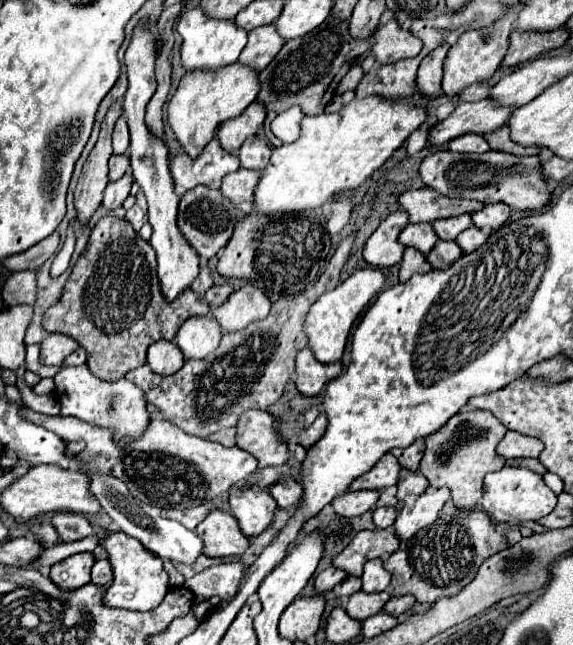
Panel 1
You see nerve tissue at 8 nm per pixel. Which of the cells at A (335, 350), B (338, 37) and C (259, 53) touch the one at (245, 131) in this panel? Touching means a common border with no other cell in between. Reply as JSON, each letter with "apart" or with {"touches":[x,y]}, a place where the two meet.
{"A":"apart","B":{"touches":[266,113]},"C":"apart"}

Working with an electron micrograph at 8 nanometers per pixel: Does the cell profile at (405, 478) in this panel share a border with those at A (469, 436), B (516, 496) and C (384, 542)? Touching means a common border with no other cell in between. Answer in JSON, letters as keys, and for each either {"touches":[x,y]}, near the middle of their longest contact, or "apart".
{"A":{"touches":[424,476]},"B":"apart","C":"apart"}

